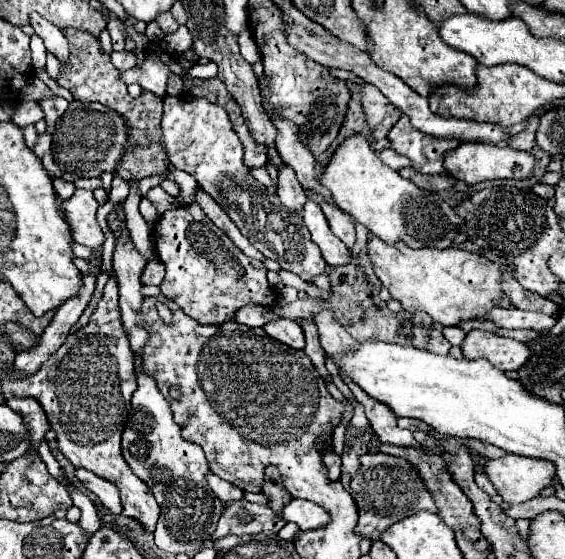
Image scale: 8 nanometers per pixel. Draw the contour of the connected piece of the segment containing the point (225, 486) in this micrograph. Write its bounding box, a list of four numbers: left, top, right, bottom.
[206,471,244,503]

